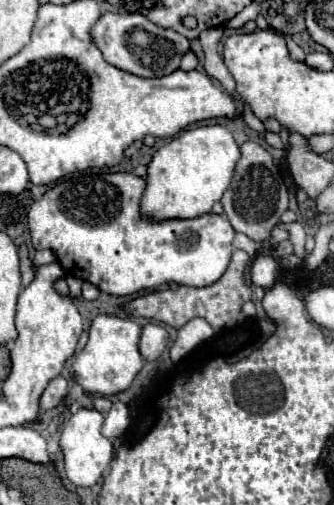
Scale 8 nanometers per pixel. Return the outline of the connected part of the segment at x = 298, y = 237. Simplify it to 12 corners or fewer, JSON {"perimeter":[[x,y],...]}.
{"perimeter":[[278,223],[288,229],[294,255],[306,259],[306,229],[300,223]]}

